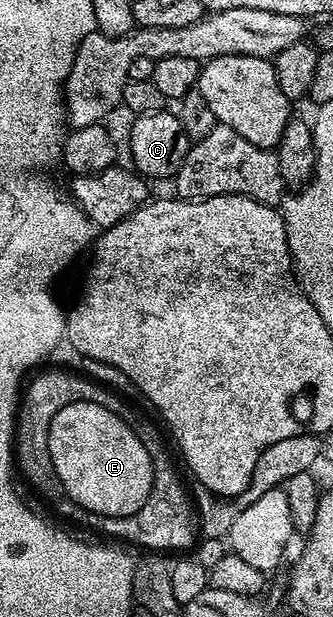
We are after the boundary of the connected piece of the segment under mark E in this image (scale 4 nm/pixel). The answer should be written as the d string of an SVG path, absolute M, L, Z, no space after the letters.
M76 401L55 411L48 446L66 498L87 511L101 516L129 517L149 498L153 464L147 447L143 447L139 435L122 417L99 402Z

